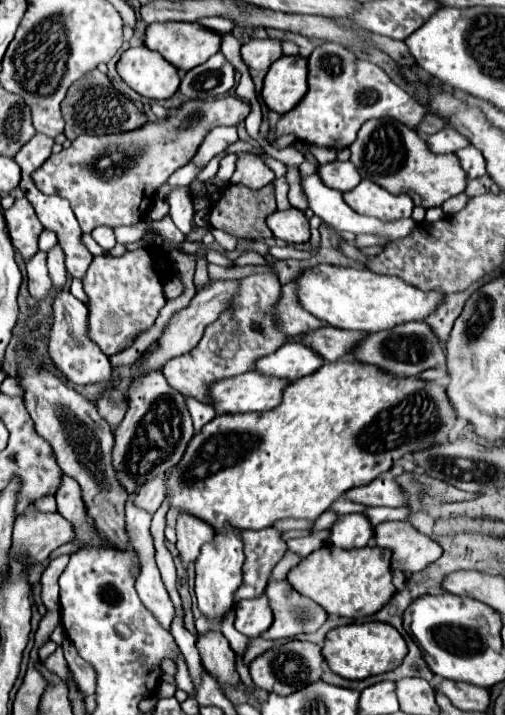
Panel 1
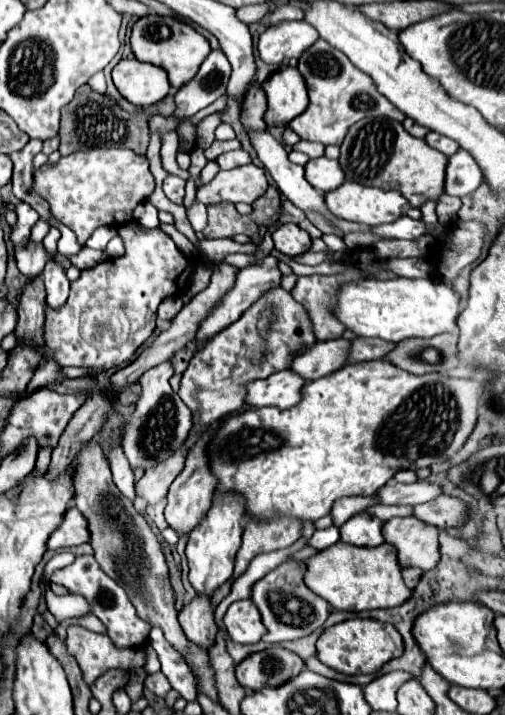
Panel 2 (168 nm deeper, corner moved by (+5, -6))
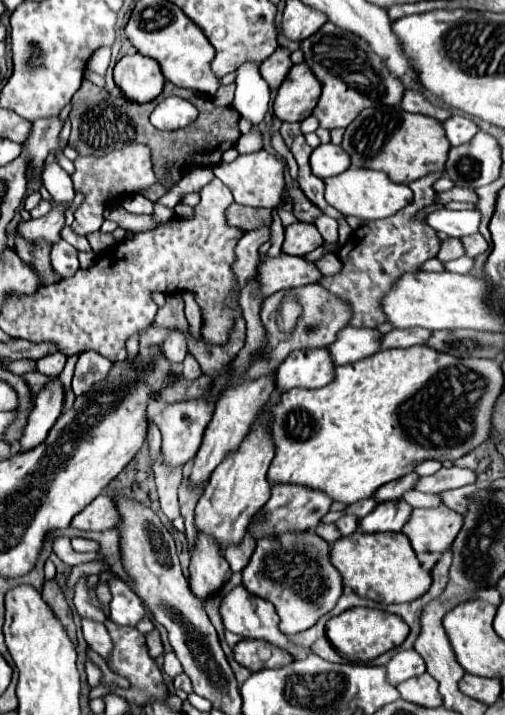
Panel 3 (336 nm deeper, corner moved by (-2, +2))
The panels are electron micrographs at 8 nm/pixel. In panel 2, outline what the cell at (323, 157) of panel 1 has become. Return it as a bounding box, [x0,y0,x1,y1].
[294,140,324,158]

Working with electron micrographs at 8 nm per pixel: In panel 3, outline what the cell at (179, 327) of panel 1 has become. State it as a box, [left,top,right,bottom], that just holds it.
[259,254,323,298]

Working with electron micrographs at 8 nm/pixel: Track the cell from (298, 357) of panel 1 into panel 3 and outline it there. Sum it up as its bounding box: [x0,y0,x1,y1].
[329,326,383,366]

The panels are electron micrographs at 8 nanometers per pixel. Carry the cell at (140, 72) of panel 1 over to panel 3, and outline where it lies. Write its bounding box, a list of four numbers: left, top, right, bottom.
[113,54,165,104]

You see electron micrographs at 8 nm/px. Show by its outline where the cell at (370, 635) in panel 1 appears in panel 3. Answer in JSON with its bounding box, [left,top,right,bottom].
[325,608,409,662]

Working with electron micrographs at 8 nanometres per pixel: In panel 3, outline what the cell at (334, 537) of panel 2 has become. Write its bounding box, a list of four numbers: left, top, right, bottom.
[337,514,359,536]

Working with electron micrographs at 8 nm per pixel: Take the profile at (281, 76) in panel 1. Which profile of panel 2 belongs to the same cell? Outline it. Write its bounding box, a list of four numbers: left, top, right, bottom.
[262,64,308,126]

